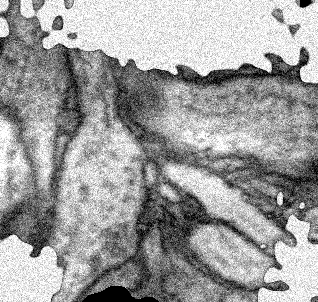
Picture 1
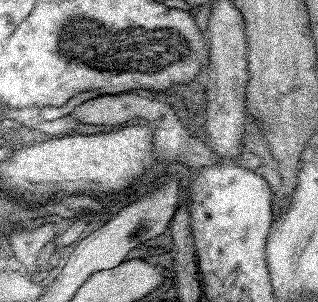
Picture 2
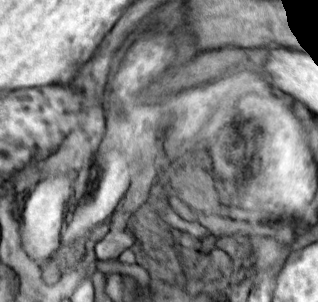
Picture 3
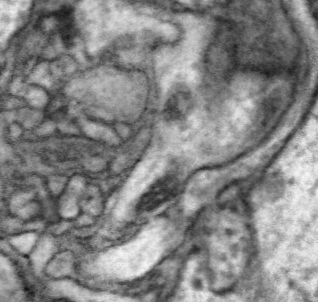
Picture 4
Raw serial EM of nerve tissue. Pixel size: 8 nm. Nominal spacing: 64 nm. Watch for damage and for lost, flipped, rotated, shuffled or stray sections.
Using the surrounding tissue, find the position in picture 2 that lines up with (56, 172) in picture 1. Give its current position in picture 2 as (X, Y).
(277, 199)

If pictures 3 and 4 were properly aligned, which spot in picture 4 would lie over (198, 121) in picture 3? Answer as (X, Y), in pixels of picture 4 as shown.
(169, 73)

